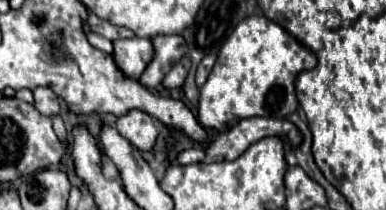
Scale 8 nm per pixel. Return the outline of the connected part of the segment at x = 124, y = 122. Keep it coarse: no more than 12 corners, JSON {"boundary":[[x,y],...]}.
{"boundary":[[143,110],[119,116],[115,128],[139,150],[157,138],[153,118]]}

